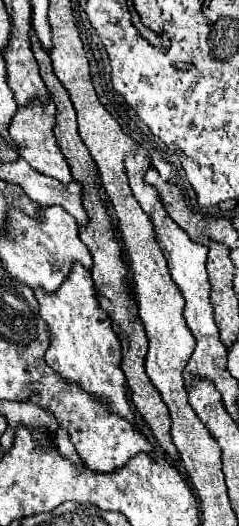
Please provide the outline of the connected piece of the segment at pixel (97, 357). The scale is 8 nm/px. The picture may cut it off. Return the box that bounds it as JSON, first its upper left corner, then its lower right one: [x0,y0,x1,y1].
[34,264,136,426]

